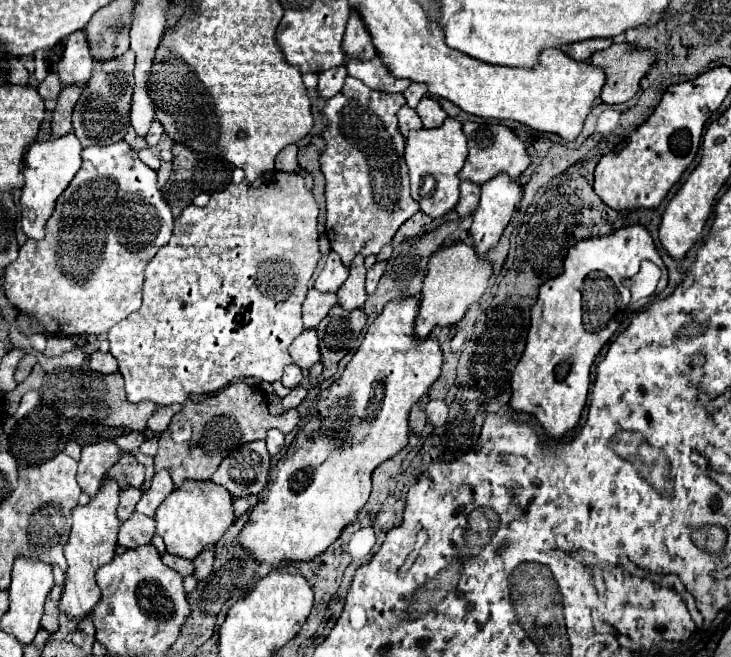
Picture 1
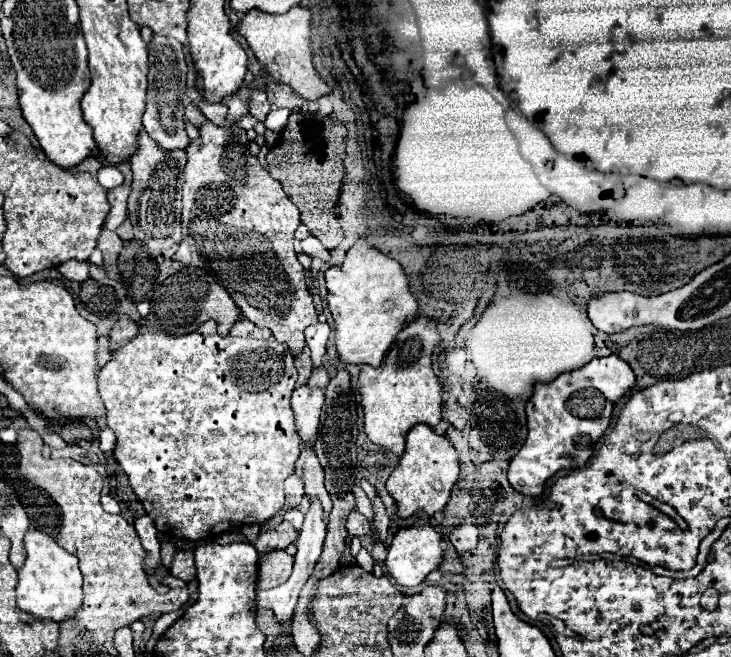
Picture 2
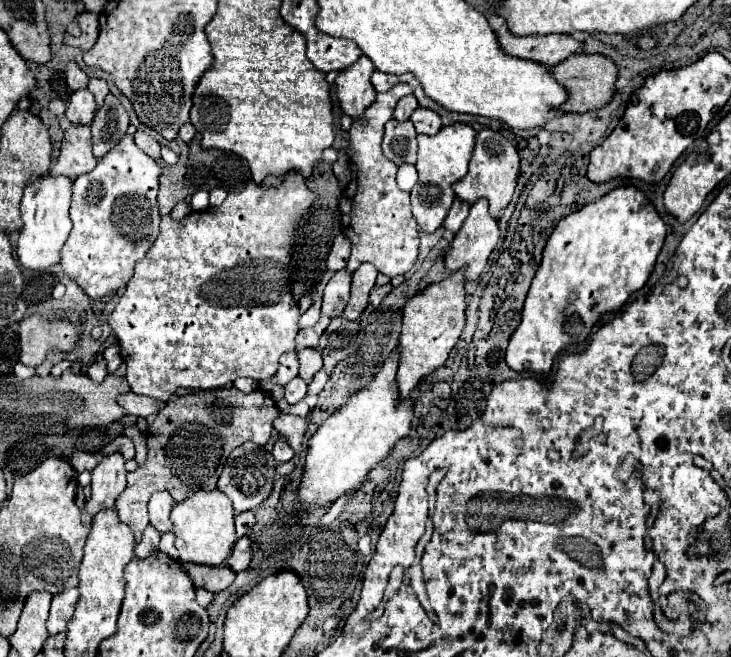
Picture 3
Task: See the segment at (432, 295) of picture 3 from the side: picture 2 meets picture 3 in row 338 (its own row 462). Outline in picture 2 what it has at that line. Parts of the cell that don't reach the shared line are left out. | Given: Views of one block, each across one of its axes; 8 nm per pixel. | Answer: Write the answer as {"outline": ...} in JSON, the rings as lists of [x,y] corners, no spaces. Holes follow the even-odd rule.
{"outline":[[[418,424],[414,426],[406,436],[406,448],[400,456],[400,464],[392,470],[390,478],[386,480],[386,490],[396,500],[396,514],[400,518],[410,518],[416,512],[424,512],[428,516],[434,516],[440,512],[448,498],[452,486],[458,482],[460,466],[456,450],[450,446],[446,436],[438,436],[432,428]]]}

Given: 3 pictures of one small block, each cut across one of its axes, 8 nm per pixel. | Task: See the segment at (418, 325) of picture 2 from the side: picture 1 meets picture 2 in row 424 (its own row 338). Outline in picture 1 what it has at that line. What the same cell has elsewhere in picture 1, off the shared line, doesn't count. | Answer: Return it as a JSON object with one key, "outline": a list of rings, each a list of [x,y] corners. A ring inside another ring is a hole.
{"outline":[[[400,300],[400,304],[386,304],[386,308],[382,310],[382,314],[372,322],[372,326],[368,328],[358,352],[354,354],[354,358],[348,362],[344,374],[330,384],[328,390],[320,392],[320,398],[318,398],[318,404],[316,408],[326,408],[326,410],[318,410],[310,416],[310,420],[296,432],[296,438],[294,442],[290,444],[286,456],[276,464],[276,468],[270,470],[270,478],[268,478],[268,488],[264,488],[264,492],[258,496],[258,504],[254,506],[254,510],[250,512],[250,520],[248,524],[244,526],[242,534],[240,534],[240,544],[244,548],[248,548],[252,552],[252,556],[260,562],[260,564],[270,564],[270,566],[280,566],[284,564],[284,560],[312,560],[316,556],[320,556],[338,536],[340,532],[352,524],[356,520],[356,514],[360,512],[360,508],[364,508],[368,496],[370,496],[370,476],[372,472],[376,470],[376,466],[380,466],[384,460],[392,458],[394,454],[398,454],[406,444],[408,444],[408,434],[410,434],[410,428],[408,428],[408,414],[410,414],[410,408],[428,392],[428,388],[436,382],[436,378],[440,376],[440,366],[442,366],[442,350],[440,350],[440,344],[438,344],[438,332],[440,328],[436,328],[426,340],[416,340],[414,338],[414,318],[418,314],[418,300]]]}

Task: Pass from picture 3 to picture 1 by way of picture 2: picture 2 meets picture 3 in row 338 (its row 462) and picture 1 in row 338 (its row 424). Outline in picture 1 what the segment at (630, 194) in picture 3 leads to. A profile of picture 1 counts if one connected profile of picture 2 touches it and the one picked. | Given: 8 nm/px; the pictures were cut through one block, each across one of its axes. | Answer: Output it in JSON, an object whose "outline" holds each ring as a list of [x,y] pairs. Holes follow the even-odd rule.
{"outline":[[[630,224],[620,230],[614,230],[606,236],[592,236],[586,240],[578,240],[574,250],[568,254],[576,254],[576,258],[564,260],[564,270],[560,276],[544,282],[538,292],[538,300],[530,310],[530,332],[526,350],[516,364],[512,372],[512,398],[510,406],[518,412],[526,412],[536,416],[536,420],[542,424],[542,428],[552,438],[560,438],[568,430],[572,430],[584,410],[588,388],[590,388],[590,366],[596,358],[596,354],[602,350],[602,346],[610,340],[610,336],[618,330],[622,318],[626,312],[630,312],[630,290],[624,286],[626,278],[632,278],[642,260],[652,260],[660,270],[662,278],[658,282],[656,294],[660,294],[668,284],[668,272],[666,266],[654,246],[654,240],[650,232],[640,224]]]}

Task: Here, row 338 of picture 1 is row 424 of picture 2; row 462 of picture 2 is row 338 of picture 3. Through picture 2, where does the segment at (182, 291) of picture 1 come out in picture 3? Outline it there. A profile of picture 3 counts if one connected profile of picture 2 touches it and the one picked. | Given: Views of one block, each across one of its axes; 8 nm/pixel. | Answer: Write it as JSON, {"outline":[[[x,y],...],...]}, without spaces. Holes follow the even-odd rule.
{"outline":[[[288,172],[284,182],[276,188],[272,188],[272,186],[266,188],[262,184],[256,184],[256,182],[249,180],[242,192],[228,194],[228,198],[218,208],[208,208],[202,212],[190,212],[180,222],[174,220],[172,216],[162,216],[158,238],[154,240],[152,248],[146,252],[144,260],[140,260],[136,264],[134,276],[126,284],[126,292],[122,294],[120,302],[116,304],[114,312],[108,316],[108,324],[112,326],[114,334],[118,336],[118,342],[122,348],[122,358],[128,364],[126,380],[128,380],[134,394],[152,396],[160,402],[166,402],[176,392],[176,388],[180,388],[180,386],[192,388],[192,390],[216,390],[216,388],[224,388],[226,384],[234,382],[240,376],[262,382],[262,380],[270,380],[276,374],[278,358],[284,352],[296,348],[300,312],[298,312],[298,304],[292,300],[292,292],[290,292],[292,268],[288,268],[288,266],[292,264],[290,256],[292,256],[292,244],[294,244],[294,236],[296,236],[294,228],[298,226],[302,216],[308,212],[308,208],[316,200],[316,194],[312,190],[308,190],[304,182],[306,180],[298,172]],[[248,260],[276,260],[276,264],[248,264]]]}

